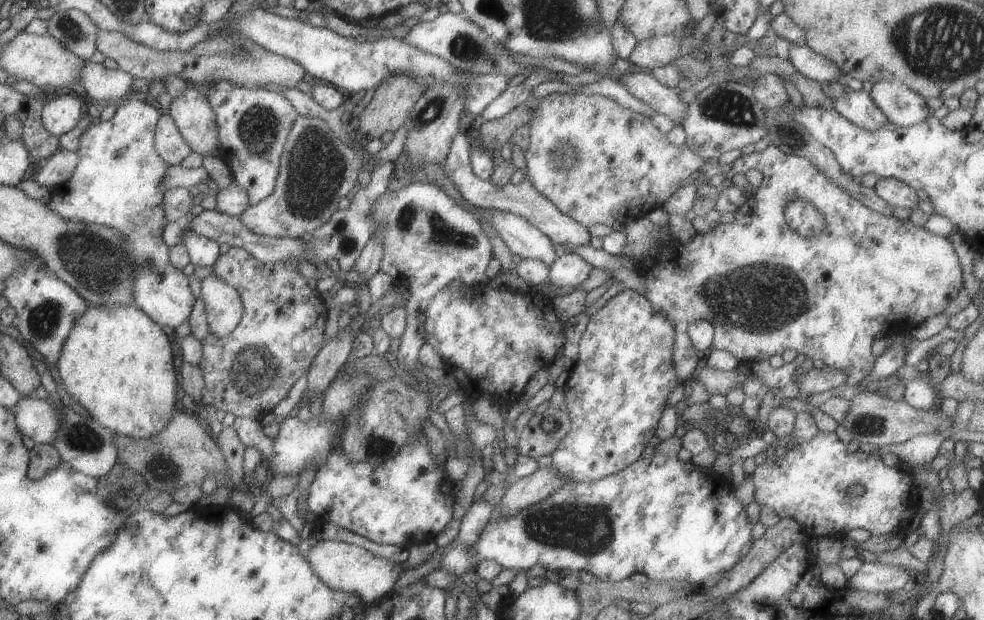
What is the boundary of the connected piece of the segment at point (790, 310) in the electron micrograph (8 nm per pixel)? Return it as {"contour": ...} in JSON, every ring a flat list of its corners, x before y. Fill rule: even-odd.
{"contour":[[769,146,765,148,763,152,751,152,747,154,747,158,743,160,733,160,733,172,731,174,739,174,741,170,745,168,753,168,753,170,759,170,763,174,763,180,761,180,761,186,755,190,753,194,753,208,751,208,751,222,747,226,739,226,735,222,731,224,715,224,709,232,697,232,689,242,677,242,673,240,671,232,669,232,669,224,653,224,649,222,647,218,629,218,623,222,623,232,625,232,625,248,623,252,619,254,621,258,627,258,631,260,631,266,641,266,641,268,647,268,647,274,643,276,643,298,651,304,651,308,655,312,659,312,673,328,681,322,685,322,687,326,693,324,693,322,699,322,699,320,705,320,713,326,715,334,713,334,713,344,711,344,711,350,721,350,721,352,727,352,729,356,733,356,739,364,745,364,745,366,755,366,759,364,761,360,767,362,771,360,773,356,781,356,783,352,787,350,793,350,797,352,797,356,805,356,805,360,809,358,811,362,815,360,821,360,823,366,827,368,835,368,835,370,841,370,847,374,847,386,855,386,859,380,863,380,867,376,867,372,873,368,873,364,877,362,869,350,873,346,873,342,881,336,885,336,887,330,903,330,907,332,909,328,917,328,921,322,929,322,929,320,935,320,937,314,943,312,943,308,949,306,949,302,957,296,959,288,963,286,963,270,961,270,961,264,959,264,959,258,951,246,951,240,949,238,941,238,941,236,933,236,929,234,925,228,921,226,913,226,909,220,897,220,897,218,885,218,877,212,871,212,869,208,865,208,863,204,859,204,857,200,849,198,847,194,843,194,831,180,827,180,817,168,815,164,811,164,809,160,805,158,797,158,797,156,785,156,781,152,781,148,777,146],[789,202,807,202,807,206,811,206,821,218,823,218,823,230,815,236,801,236,797,234,795,230,791,230,785,222,785,208,789,208,787,204]]}

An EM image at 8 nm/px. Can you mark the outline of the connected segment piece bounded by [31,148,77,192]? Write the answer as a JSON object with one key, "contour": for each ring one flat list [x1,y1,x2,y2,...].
{"contour":[[59,148,57,152,53,152,51,158,47,158,45,162,41,162,41,166,35,168,35,174,31,180,39,188,47,188,51,192,51,188,55,188,55,186,59,188,63,182,69,180,75,164,77,164,75,152]]}

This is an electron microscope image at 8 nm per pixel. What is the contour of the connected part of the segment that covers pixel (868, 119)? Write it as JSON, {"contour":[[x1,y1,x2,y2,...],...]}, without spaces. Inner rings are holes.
{"contour":[[843,90,839,98,831,98,831,110,837,112,843,120,849,120,851,124,865,130,875,130,887,122,887,118,873,104,869,92,865,90]]}

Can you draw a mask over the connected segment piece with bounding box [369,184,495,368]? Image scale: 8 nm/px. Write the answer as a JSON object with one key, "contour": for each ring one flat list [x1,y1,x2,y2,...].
{"contour":[[405,184,397,190,385,188,375,200,371,200,369,222,371,222,371,232,373,232,373,236,379,238,381,250,383,250,381,272,387,274,391,280,401,280,401,284,405,284,411,294,405,304,407,324,405,324,405,332,401,336,401,344,397,350,397,360,405,368,415,368,419,362,417,352,425,344,423,310,425,310,429,298,443,286,451,284,453,280,459,280,459,284,469,286,469,288,489,282,485,272,487,272,491,258,495,258,493,244,491,244,491,238,487,236,487,232,483,230,483,224,471,212,467,212,465,208,455,204,455,200,451,200,441,188,429,186,429,184]]}

